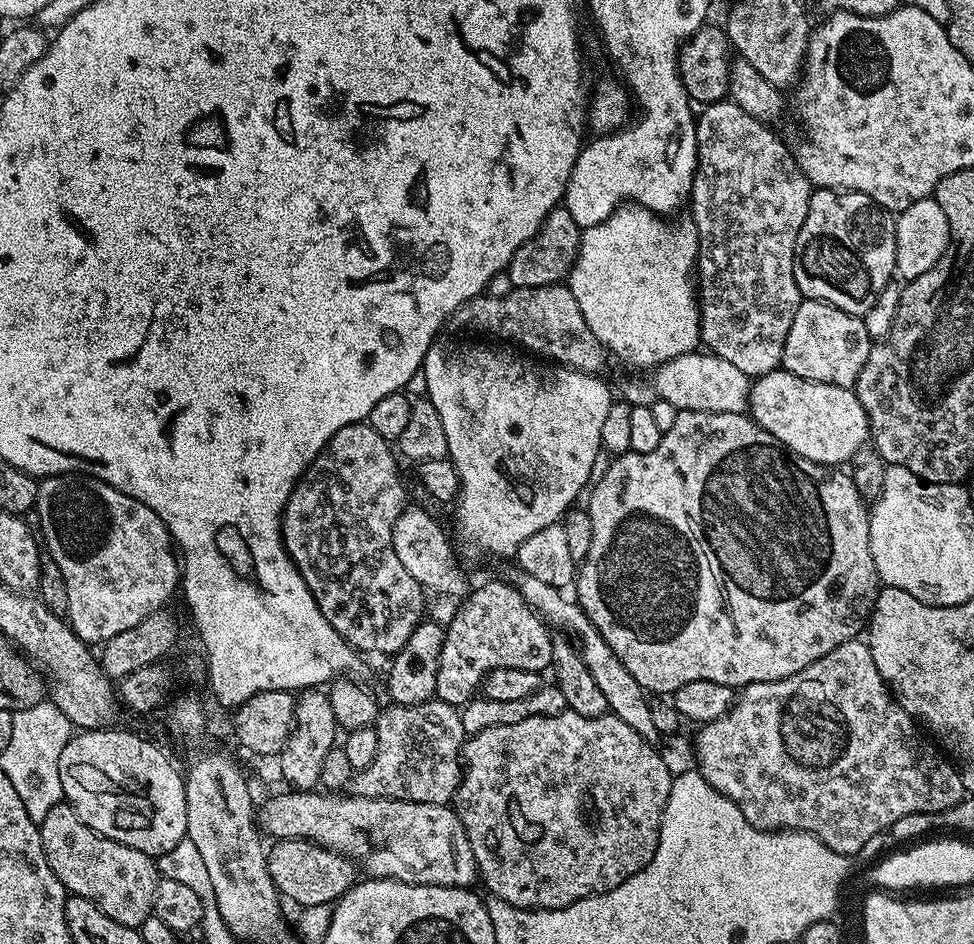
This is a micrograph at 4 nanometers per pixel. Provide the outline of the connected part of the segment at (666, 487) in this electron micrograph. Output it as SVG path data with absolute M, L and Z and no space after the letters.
M677 411L670 430L664 432L662 442L658 442L658 447L650 450L650 454L626 452L611 463L587 493L586 511L590 522L594 522L594 539L590 541L590 554L586 554L579 565L574 596L610 650L626 670L634 674L634 682L644 687L645 692L674 694L686 686L686 682L699 680L722 682L722 686L737 690L758 682L774 682L798 674L806 666L818 662L818 658L830 654L830 650L857 639L865 631L882 585L870 554L870 508L849 473L847 476L844 470L833 470L794 454L778 442L778 438L755 424L751 415L742 412Z

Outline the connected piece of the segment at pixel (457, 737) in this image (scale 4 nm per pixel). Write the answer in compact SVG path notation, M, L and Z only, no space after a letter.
M438 699L414 706L388 706L374 725L378 734L378 754L370 766L353 775L353 796L413 800L415 804L448 804L460 788L462 745L466 733L457 705Z

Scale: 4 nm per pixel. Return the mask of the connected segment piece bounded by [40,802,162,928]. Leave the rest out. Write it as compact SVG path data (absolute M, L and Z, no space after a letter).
M66 802L54 806L40 824L40 837L42 838L42 850L50 862L50 870L58 874L58 882L62 882L65 892L86 898L102 910L114 922L122 922L122 926L140 928L146 918L153 915L156 903L156 891L162 879L157 871L157 861L147 856L142 850L134 850L125 844L114 842L86 826L82 818Z

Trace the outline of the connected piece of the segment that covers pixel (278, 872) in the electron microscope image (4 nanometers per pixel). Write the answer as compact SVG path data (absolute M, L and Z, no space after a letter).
M278 840L271 845L266 863L276 891L285 901L293 900L301 909L332 904L357 883L358 868L347 856L340 856L309 840Z

